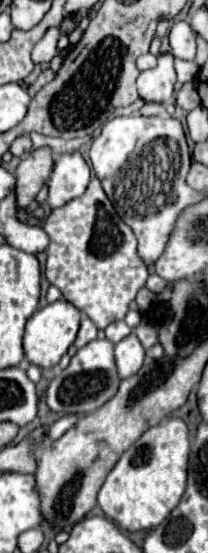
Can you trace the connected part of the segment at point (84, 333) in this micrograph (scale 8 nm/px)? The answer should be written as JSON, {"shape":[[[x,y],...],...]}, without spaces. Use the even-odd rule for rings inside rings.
{"shape":[[[83,315],[81,317],[81,327],[79,327],[79,333],[77,333],[77,339],[75,339],[75,347],[81,349],[83,345],[87,345],[89,341],[93,341],[95,337],[97,337],[95,323],[87,315]]]}

